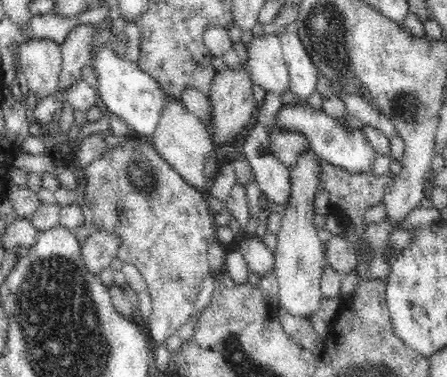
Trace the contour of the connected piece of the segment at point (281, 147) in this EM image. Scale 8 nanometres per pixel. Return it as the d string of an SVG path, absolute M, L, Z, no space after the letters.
M277 130L270 131L270 149L285 166L293 167L299 156L312 151L312 143L300 132Z

